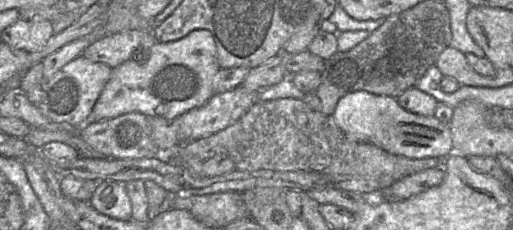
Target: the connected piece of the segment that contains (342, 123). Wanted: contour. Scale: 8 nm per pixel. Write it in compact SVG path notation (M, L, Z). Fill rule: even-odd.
M355 91L339 99L332 117L348 139L374 144L393 155L445 159L453 152L449 123L406 111L394 97Z

